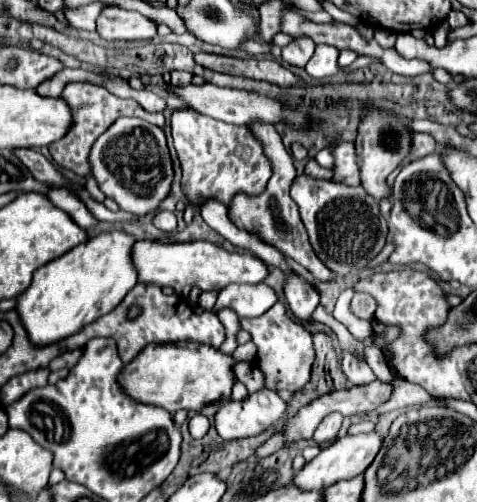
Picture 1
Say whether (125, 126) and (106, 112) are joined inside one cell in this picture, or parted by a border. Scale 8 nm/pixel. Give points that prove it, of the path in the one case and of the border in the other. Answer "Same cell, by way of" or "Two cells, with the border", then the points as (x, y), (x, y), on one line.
Two cells, with the border (91, 174), (91, 165), (89, 164), (88, 157), (92, 145), (120, 117), (137, 117), (162, 128)

